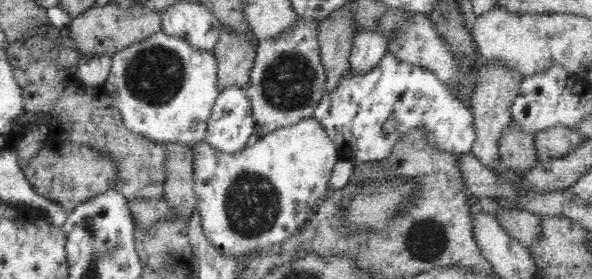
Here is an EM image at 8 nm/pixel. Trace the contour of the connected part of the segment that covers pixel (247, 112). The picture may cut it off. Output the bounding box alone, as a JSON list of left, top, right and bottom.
[205,87,253,153]

